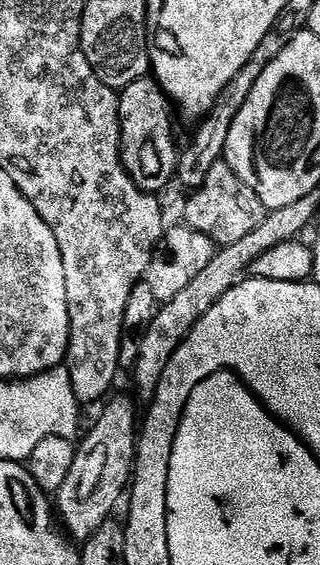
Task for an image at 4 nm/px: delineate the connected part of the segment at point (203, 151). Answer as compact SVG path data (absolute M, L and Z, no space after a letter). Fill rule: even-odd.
M269 34L266 38L262 38L262 42L250 58L250 62L230 81L226 86L226 90L222 90L222 94L218 94L218 98L208 115L195 125L195 128L197 127L196 133L193 134L188 149L185 152L183 149L178 156L175 179L178 184L180 180L182 187L188 188L187 190L200 188L202 182L206 180L206 174L210 172L210 166L219 164L224 160L224 147L226 146L226 138L230 134L230 126L234 122L238 110L242 110L254 82L260 77L260 71L280 52L281 44L282 40L279 40L276 34Z

